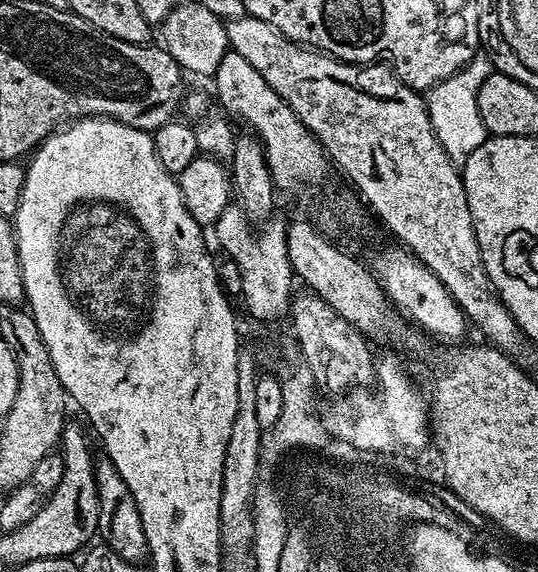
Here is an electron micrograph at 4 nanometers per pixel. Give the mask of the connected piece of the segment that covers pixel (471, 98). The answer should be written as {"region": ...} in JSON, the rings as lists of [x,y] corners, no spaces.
{"region":[[[475,55],[460,71],[453,73],[448,79],[436,83],[425,94],[426,110],[430,116],[432,127],[436,131],[436,139],[444,147],[444,151],[457,166],[466,164],[466,157],[476,151],[488,140],[486,124],[480,119],[478,96],[480,87],[484,87],[484,79],[492,72],[490,58],[485,55]]]}

